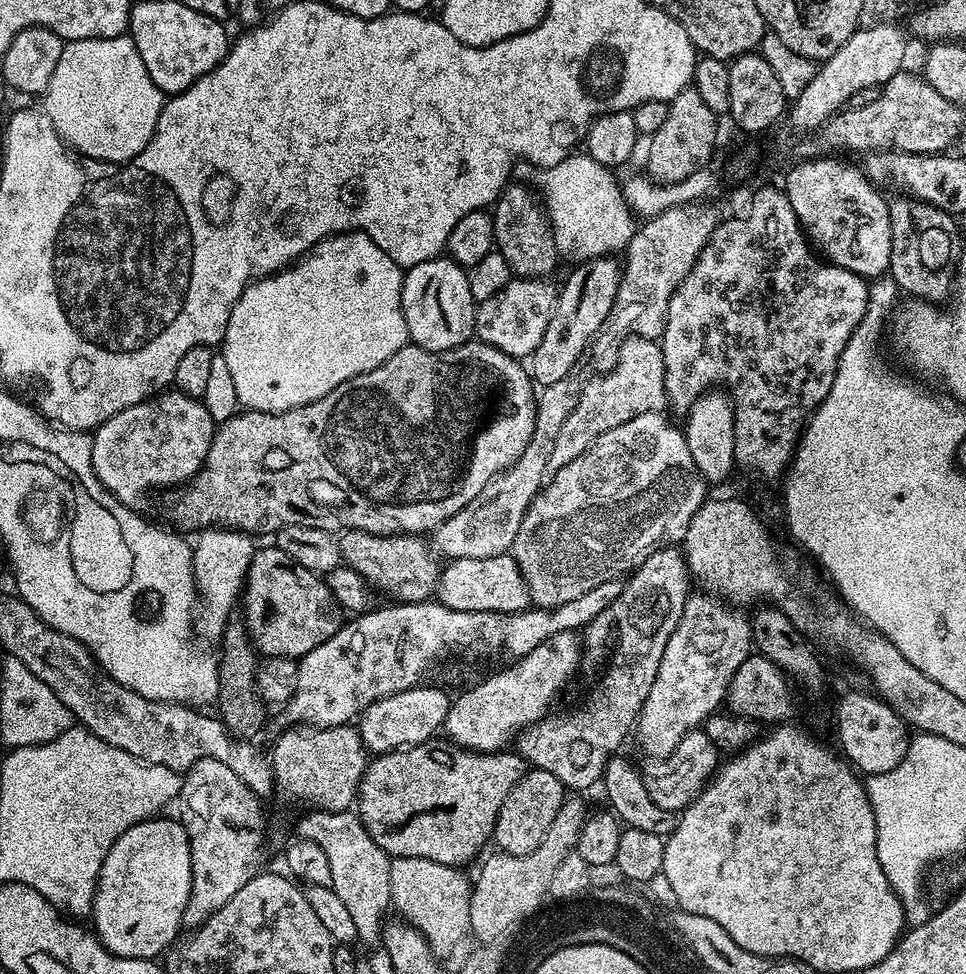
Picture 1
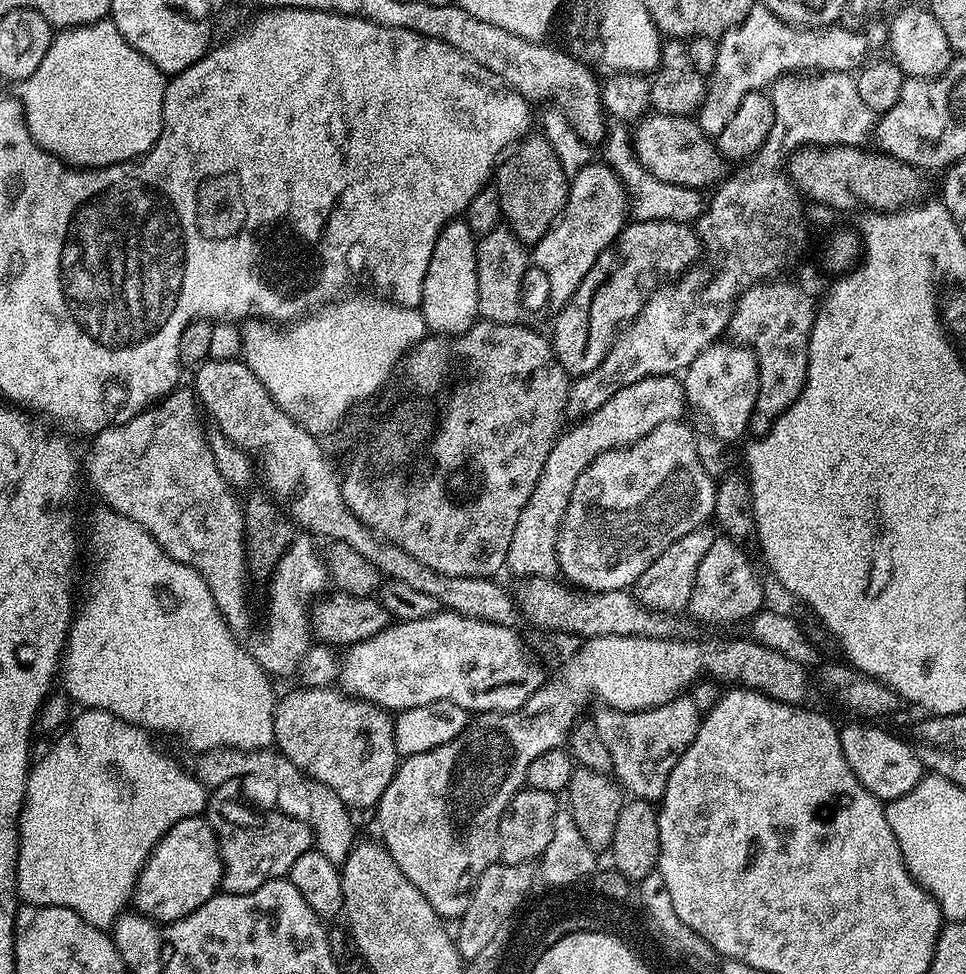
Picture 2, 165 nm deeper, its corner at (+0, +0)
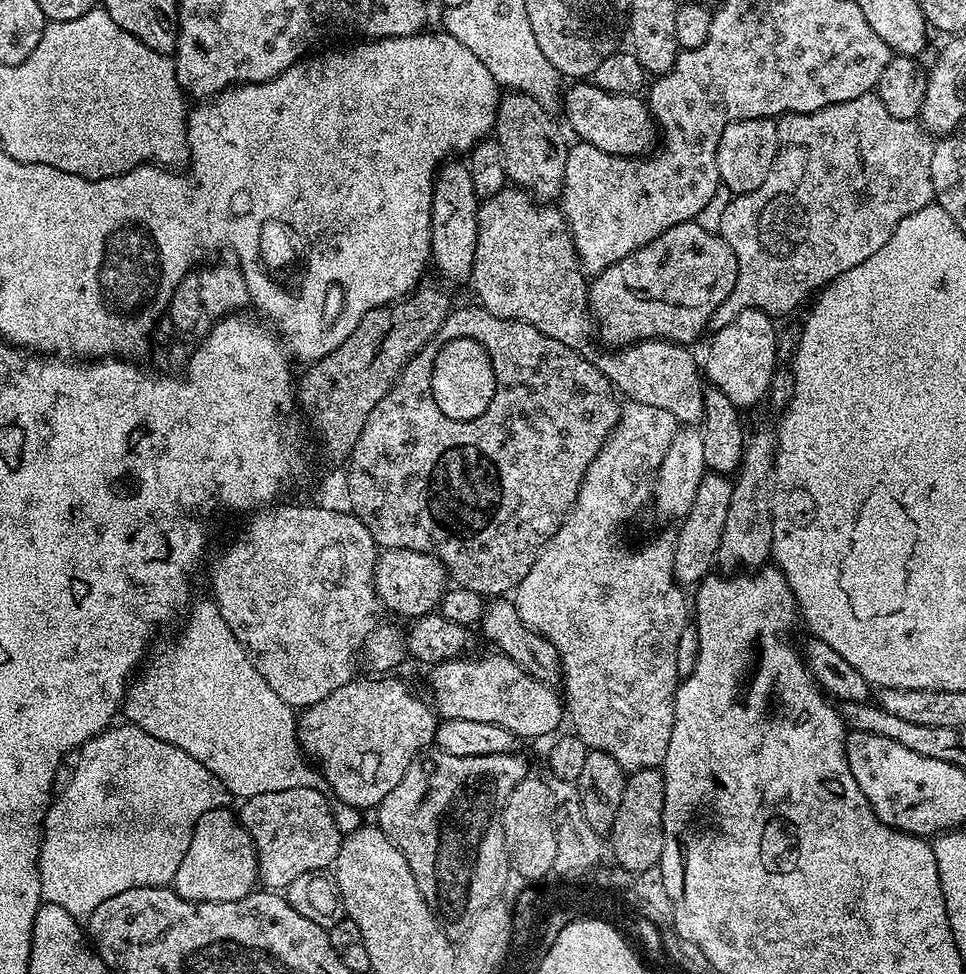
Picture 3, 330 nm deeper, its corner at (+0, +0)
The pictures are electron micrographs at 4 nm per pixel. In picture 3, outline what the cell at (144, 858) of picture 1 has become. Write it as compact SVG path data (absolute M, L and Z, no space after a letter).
M217 806L198 818L190 838L190 850L182 854L182 864L171 882L177 894L195 904L234 902L238 898L246 898L257 887L260 867L252 835L240 823L237 813L230 809L228 806Z

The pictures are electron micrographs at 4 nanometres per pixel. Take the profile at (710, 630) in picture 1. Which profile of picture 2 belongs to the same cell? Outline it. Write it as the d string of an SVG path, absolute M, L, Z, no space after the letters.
M720 534L710 546L706 558L702 558L687 607L687 611L693 612L702 623L743 625L765 607L764 588L760 585L760 576L756 573L751 558L744 552L747 551L741 545Z

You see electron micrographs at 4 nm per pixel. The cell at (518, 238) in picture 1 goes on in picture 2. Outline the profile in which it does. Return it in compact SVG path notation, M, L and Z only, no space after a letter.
M529 134L503 157L494 173L494 186L502 206L503 223L526 246L534 246L552 229L568 201L570 178L562 170L548 139Z

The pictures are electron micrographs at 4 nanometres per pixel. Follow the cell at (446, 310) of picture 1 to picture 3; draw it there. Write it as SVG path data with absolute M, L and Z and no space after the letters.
M448 162L436 174L436 183L432 186L432 254L431 263L452 284L460 284L469 279L474 266L476 239L478 238L478 214L481 201L474 194L474 182L470 182L470 170L467 163Z

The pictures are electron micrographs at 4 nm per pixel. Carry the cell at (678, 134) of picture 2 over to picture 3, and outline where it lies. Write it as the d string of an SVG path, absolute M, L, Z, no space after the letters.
M576 82L568 93L563 93L564 116L568 119L567 127L577 132L579 139L590 146L598 146L598 150L606 150L606 154L644 158L658 144L658 124L652 109L639 95L623 96L610 94L591 82Z

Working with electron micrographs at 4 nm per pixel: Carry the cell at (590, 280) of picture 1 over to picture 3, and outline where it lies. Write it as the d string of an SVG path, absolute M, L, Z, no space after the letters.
M687 220L681 224L670 226L668 230L662 234L658 234L658 238L654 238L646 246L642 246L638 250L634 250L630 254L626 254L624 258L618 262L614 262L610 267L604 268L601 272L595 273L591 277L590 283L586 288L586 312L596 323L596 328L600 331L600 340L604 344L612 344L608 346L627 346L637 344L640 340L671 340L679 342L685 346L691 345L691 340L696 340L700 336L700 331L703 330L704 324L709 323L710 317L716 308L728 296L730 290L734 290L734 282L738 274L738 262L734 258L734 254L730 250L728 243L723 240L716 232L704 230L700 225L696 224L695 220Z

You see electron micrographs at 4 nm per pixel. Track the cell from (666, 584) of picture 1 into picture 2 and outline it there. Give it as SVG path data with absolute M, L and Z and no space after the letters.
M701 526L690 530L690 534L682 534L678 542L670 542L650 566L636 580L634 596L650 611L680 614L685 611L694 590L694 578L698 578L698 566L710 546L716 541L718 532L715 527Z

